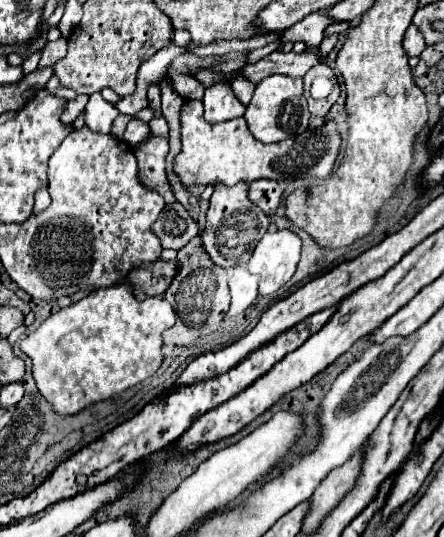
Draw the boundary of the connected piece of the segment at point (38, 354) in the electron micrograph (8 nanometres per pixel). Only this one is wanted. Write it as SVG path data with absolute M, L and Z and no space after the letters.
M118 283L106 289L92 291L78 303L72 303L48 317L38 329L22 339L20 349L26 353L26 357L32 359L32 373L38 391L52 405L52 409L60 415L74 415L80 409L96 401L110 399L154 375L162 363L162 331L172 327L174 321L176 313L164 297L138 299L134 295L132 283Z

